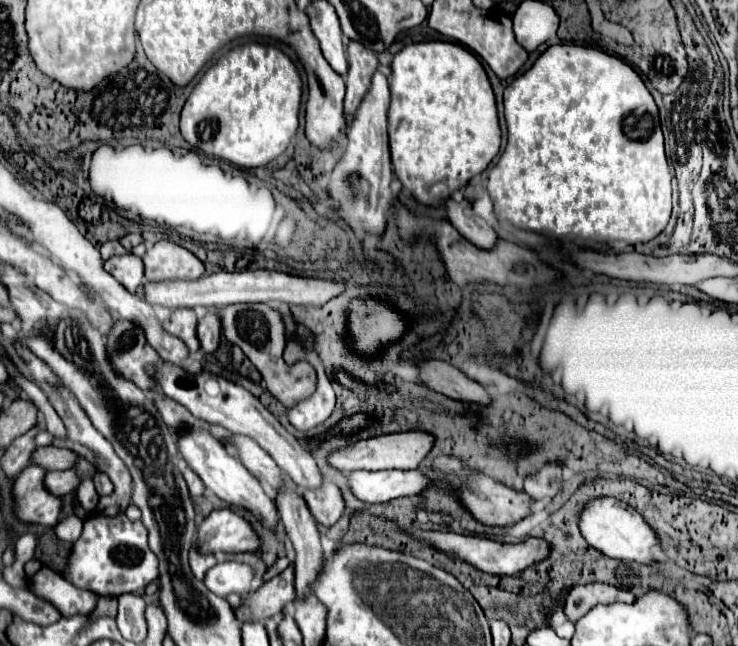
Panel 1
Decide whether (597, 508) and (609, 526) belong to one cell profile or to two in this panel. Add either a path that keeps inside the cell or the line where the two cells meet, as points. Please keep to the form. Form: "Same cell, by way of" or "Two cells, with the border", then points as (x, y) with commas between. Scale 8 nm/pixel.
Same cell, by way of (607, 517)

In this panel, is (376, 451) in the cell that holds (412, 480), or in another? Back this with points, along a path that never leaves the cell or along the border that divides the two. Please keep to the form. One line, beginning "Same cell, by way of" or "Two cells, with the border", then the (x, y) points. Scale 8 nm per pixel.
Two cells, with the border (346, 476), (348, 473), (357, 470), (374, 472), (383, 470), (409, 471), (420, 469)

